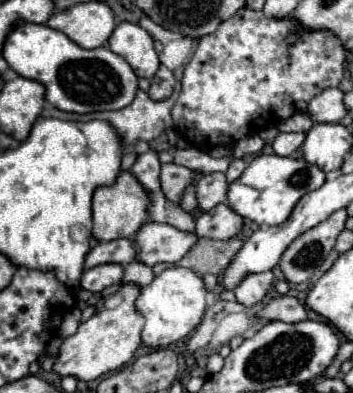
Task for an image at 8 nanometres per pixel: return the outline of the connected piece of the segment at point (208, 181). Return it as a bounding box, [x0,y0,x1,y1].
[196,173,226,211]

